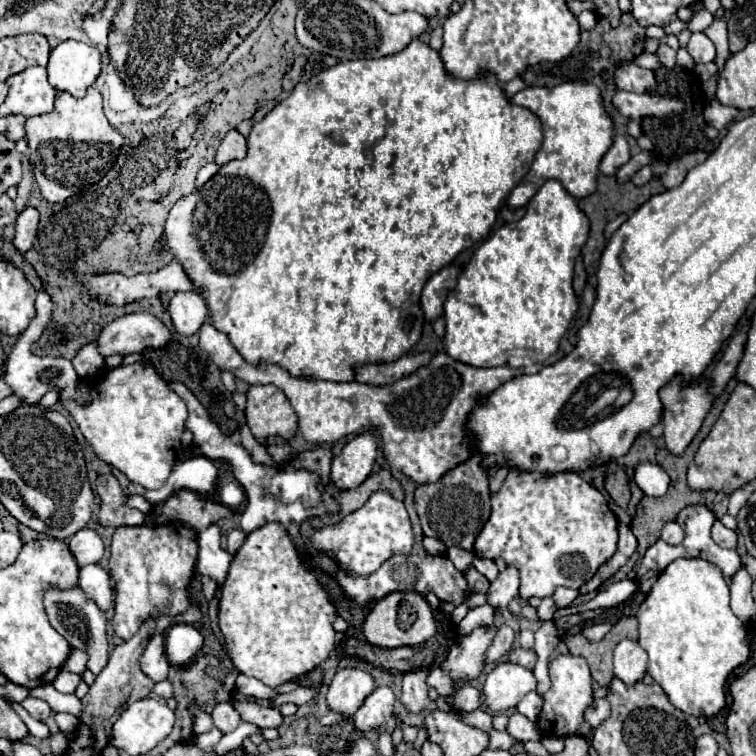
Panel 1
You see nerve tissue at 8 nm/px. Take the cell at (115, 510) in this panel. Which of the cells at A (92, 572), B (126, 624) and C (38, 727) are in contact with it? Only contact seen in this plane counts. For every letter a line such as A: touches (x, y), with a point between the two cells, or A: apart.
A: apart
B: touches (131, 525)
C: apart

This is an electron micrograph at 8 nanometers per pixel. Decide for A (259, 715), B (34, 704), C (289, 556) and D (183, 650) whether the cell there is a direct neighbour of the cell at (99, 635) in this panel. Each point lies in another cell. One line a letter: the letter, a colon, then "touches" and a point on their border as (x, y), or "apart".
A: apart
B: apart
C: apart
D: apart

